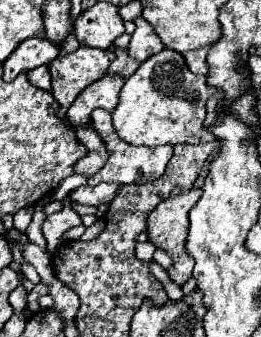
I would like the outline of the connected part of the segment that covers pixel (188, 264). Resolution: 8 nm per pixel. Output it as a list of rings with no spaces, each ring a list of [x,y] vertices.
[[[175,188],[175,192],[163,200],[147,218],[147,236],[149,242],[155,244],[157,250],[165,250],[169,254],[169,258],[173,260],[173,266],[167,270],[169,278],[177,284],[183,286],[193,270],[193,258],[189,258],[185,254],[185,240],[187,240],[187,224],[189,224],[189,210],[197,204],[201,196],[201,190],[189,190],[189,192],[181,192],[179,188]]]

